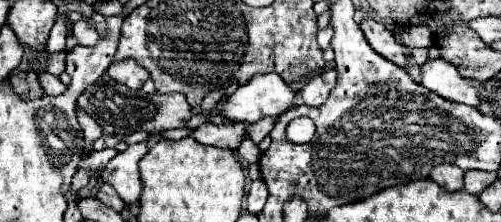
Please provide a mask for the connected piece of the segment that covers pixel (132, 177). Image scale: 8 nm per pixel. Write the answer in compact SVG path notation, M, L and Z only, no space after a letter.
M147 143L127 145L101 171L103 181L109 183L127 205L137 203L137 199L141 195L141 179L139 179L137 165L147 155L147 151L149 151Z

